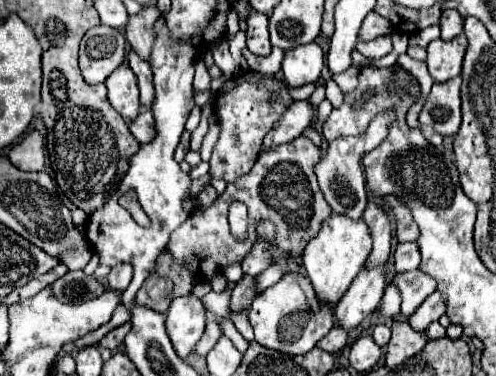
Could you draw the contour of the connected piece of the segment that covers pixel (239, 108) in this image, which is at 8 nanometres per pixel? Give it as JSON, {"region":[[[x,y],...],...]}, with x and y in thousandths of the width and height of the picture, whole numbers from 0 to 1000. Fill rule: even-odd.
{"region":[[[496,202],[492,213],[484,213],[472,234],[435,250],[431,261],[431,298],[440,314],[440,335],[444,335],[444,367],[427,399],[427,420],[423,420],[423,463],[427,473],[448,473],[456,484],[476,479],[480,468],[504,457],[504,447],[512,441],[524,388],[528,388],[528,367],[544,351],[544,340],[552,335],[552,324],[569,309],[569,298],[581,287],[581,277],[589,277],[593,266],[581,250],[581,234],[573,234],[569,213],[552,213],[552,202],[524,202],[524,207],[508,207]],[[544,245],[560,245],[565,266],[544,271],[540,250]]]}

